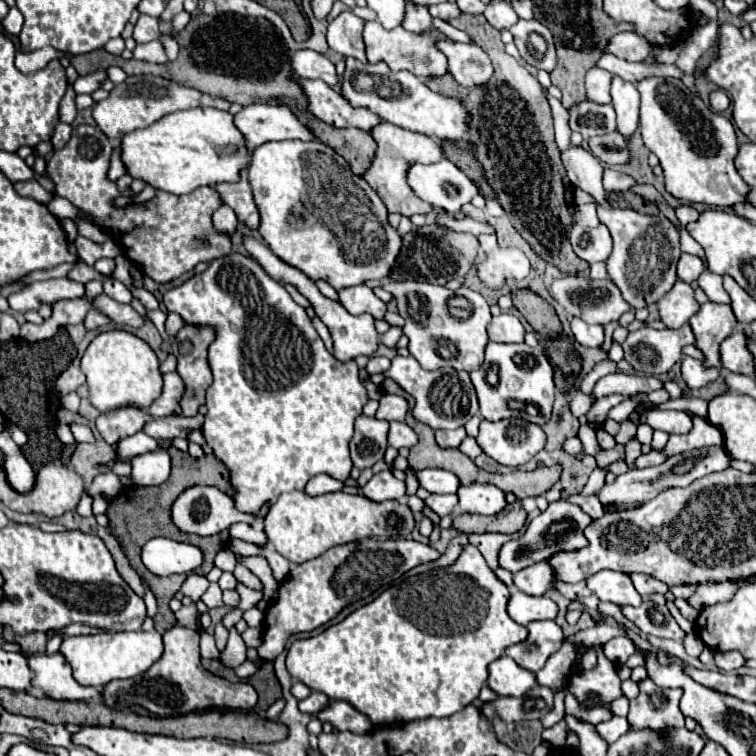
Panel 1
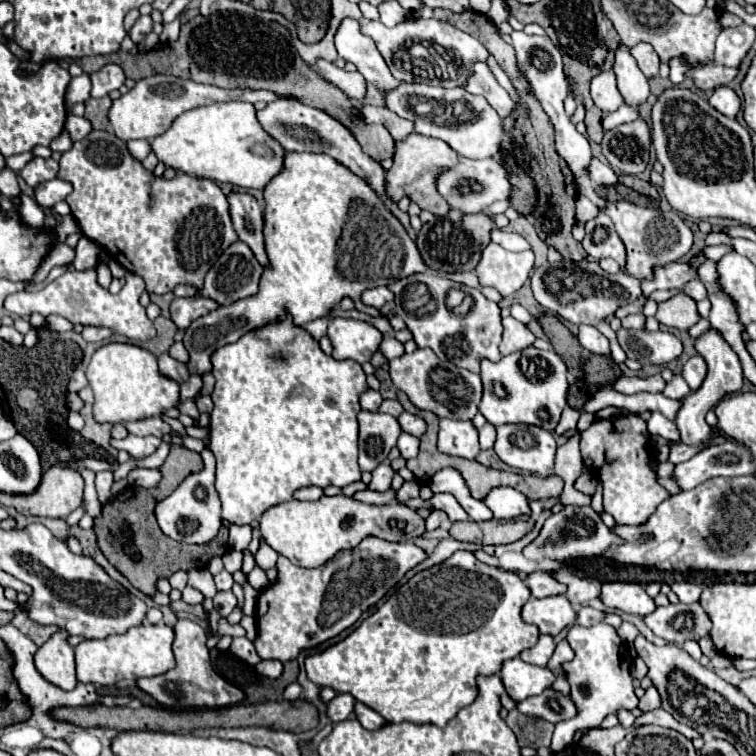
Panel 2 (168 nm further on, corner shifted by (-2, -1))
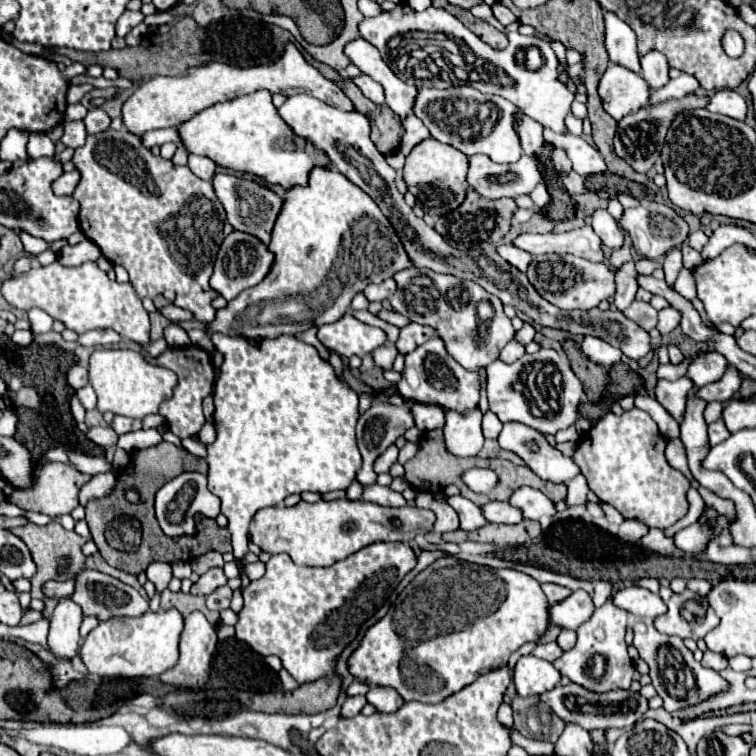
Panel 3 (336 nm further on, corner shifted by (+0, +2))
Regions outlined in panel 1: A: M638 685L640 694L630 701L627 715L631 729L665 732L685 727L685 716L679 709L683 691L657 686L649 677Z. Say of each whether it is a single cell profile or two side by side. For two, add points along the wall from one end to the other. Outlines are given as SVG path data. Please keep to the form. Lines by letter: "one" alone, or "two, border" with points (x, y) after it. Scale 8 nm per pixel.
A: one

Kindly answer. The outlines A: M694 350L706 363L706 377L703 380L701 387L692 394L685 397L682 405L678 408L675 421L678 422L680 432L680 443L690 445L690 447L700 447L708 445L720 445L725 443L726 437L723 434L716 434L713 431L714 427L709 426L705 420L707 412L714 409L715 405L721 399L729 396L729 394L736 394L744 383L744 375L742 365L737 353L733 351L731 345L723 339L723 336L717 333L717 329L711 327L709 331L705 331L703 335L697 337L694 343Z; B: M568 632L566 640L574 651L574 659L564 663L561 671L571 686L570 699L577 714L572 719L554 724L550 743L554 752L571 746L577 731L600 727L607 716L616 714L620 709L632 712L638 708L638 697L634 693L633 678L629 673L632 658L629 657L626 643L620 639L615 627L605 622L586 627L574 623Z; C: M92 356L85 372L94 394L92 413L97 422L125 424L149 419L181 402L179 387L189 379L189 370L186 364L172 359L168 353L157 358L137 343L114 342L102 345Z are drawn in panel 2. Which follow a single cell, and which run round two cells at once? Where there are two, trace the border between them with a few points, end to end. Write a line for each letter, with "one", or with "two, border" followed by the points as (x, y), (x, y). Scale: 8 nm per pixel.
A: one
B: one
C: two, border (158, 358), (158, 371), (179, 384)

